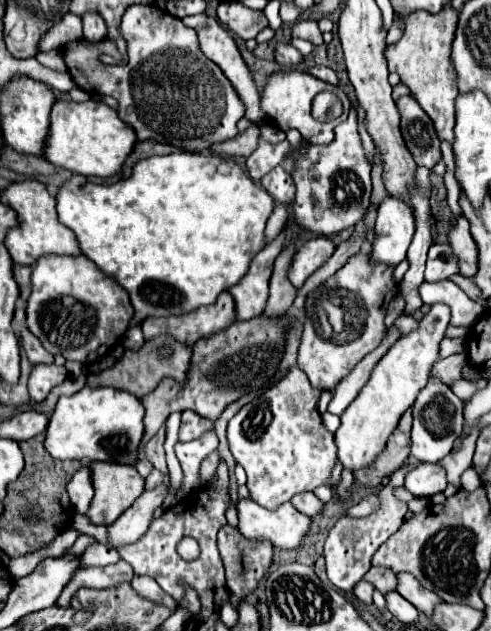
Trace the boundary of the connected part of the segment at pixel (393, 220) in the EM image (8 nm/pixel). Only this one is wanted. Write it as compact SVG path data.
M386 196L378 208L376 238L372 246L372 260L396 266L406 258L406 250L414 236L412 208L394 196Z

